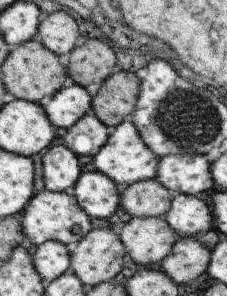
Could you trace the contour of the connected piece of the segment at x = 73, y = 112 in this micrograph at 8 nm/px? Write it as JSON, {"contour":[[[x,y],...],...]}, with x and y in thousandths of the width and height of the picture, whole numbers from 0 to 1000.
{"contour":[[[326,284],[313,294],[273,294],[260,314],[181,351],[233,429],[286,429],[300,439],[370,389],[405,382],[405,341],[410,328],[383,314],[374,294]]]}

